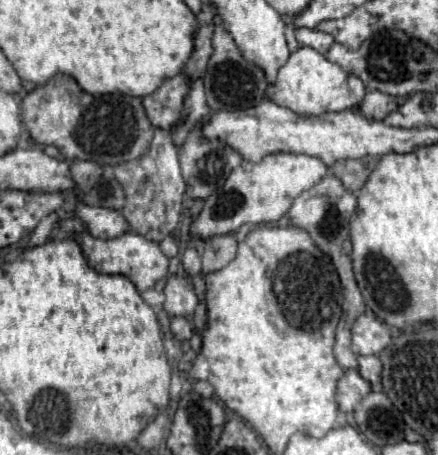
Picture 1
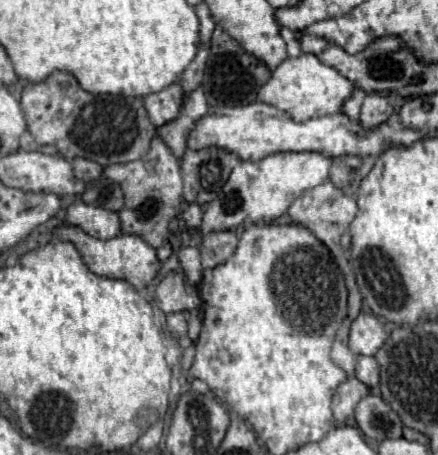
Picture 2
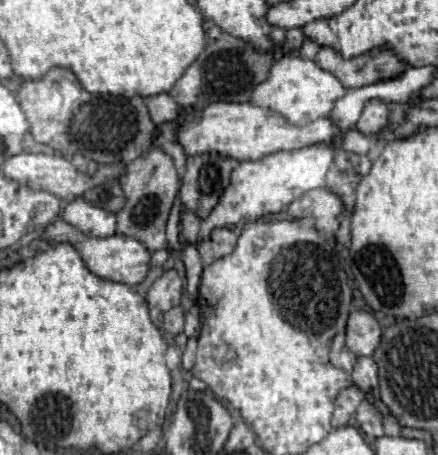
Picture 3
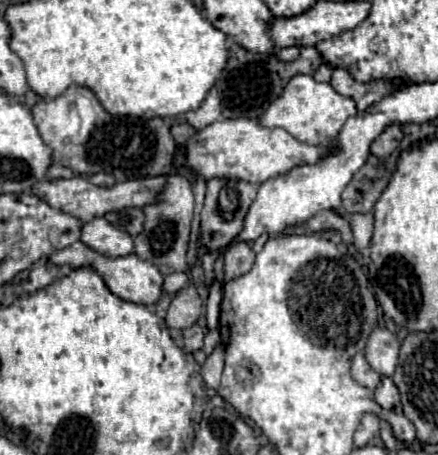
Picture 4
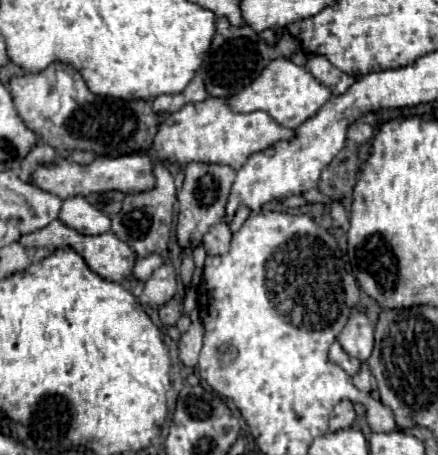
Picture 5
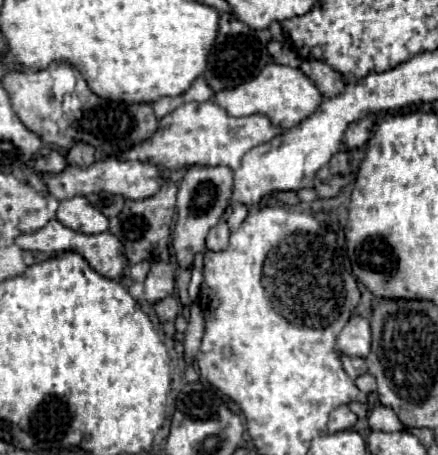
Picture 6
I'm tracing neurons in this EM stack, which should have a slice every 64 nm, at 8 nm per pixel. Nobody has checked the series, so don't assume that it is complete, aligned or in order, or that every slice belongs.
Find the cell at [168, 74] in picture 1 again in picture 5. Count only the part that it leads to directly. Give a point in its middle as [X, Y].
[131, 34]

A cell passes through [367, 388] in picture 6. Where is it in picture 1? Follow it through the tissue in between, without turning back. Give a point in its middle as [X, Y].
[370, 369]

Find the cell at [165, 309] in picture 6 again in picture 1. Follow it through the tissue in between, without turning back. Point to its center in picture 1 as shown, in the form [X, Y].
[181, 327]

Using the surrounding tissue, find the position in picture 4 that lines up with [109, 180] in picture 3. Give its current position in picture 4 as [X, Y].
[129, 201]

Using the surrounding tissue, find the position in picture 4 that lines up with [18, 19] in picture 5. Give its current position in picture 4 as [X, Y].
[36, 41]

